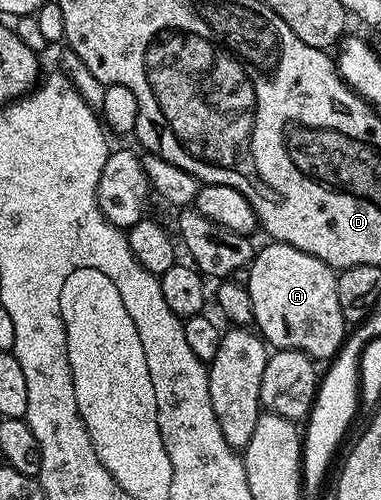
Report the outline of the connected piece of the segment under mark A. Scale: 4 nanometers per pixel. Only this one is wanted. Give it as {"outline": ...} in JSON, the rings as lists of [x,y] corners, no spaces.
{"outline":[[[270,241],[263,249],[259,248],[255,252],[254,260],[248,266],[249,273],[250,278],[245,278],[244,284],[252,295],[254,325],[267,346],[274,349],[295,349],[315,359],[337,357],[338,350],[348,336],[348,323],[340,311],[340,299],[336,295],[338,273],[335,270],[316,259],[316,255],[308,255],[279,241]]]}

